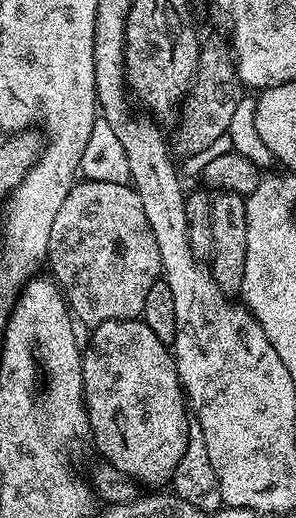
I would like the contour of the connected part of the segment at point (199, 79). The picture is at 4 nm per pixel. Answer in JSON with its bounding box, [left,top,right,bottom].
[171,42,243,157]

